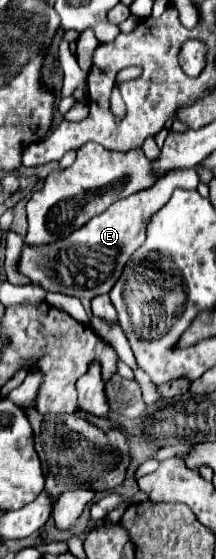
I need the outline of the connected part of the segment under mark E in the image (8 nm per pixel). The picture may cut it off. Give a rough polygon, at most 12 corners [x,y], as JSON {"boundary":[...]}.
{"boundary":[[197,168],[169,172],[49,246],[19,270],[49,292],[107,294],[145,242],[149,216]]}

